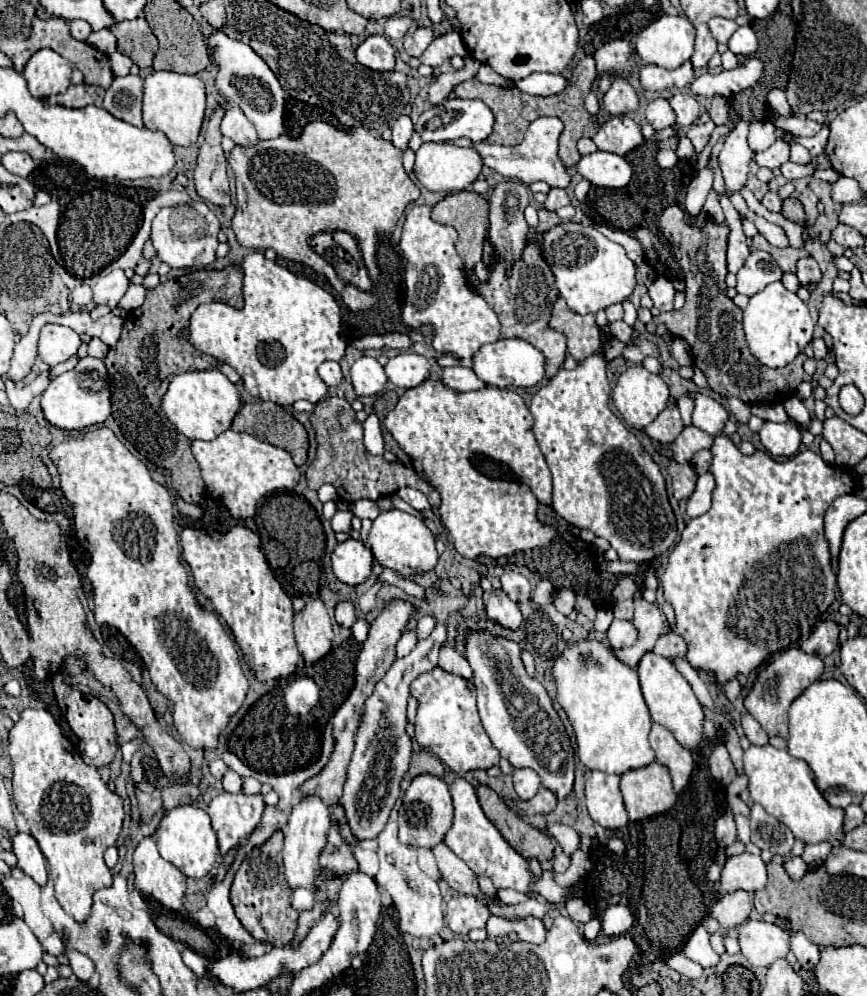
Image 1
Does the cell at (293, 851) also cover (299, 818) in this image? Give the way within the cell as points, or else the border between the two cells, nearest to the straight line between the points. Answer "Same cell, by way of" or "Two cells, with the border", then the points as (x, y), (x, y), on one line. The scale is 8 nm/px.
Same cell, by way of (298, 835)

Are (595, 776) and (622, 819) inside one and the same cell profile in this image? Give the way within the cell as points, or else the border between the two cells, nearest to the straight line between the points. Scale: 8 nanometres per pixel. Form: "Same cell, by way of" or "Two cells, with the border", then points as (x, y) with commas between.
Same cell, by way of (604, 811)

